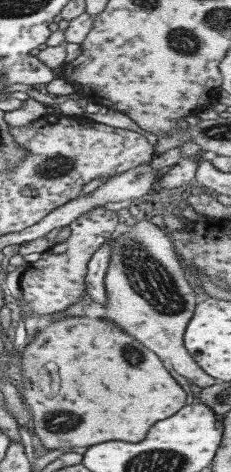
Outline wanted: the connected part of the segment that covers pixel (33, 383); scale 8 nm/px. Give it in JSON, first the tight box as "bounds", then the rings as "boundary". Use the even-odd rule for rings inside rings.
{"bounds":[17,317,185,450],"boundary":[[[67,317],[46,324],[41,322],[31,341],[23,346],[21,360],[17,365],[21,371],[20,383],[24,388],[23,396],[21,394],[20,397],[23,397],[23,402],[31,412],[31,422],[27,428],[47,450],[91,447],[113,439],[139,443],[145,439],[145,433],[149,432],[149,427],[155,421],[177,413],[185,405],[185,391],[163,368],[157,355],[135,341],[131,335],[123,335],[121,329],[100,318]]]}

